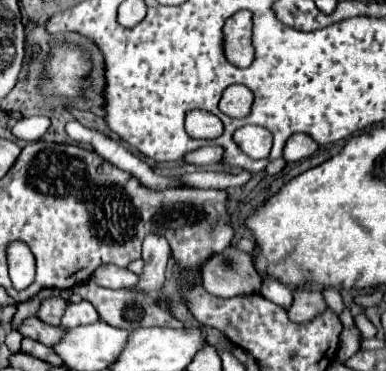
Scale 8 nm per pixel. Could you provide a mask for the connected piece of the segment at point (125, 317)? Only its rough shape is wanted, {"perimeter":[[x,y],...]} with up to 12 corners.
{"perimeter":[[86,281],[72,289],[112,327],[185,325],[148,293]]}

